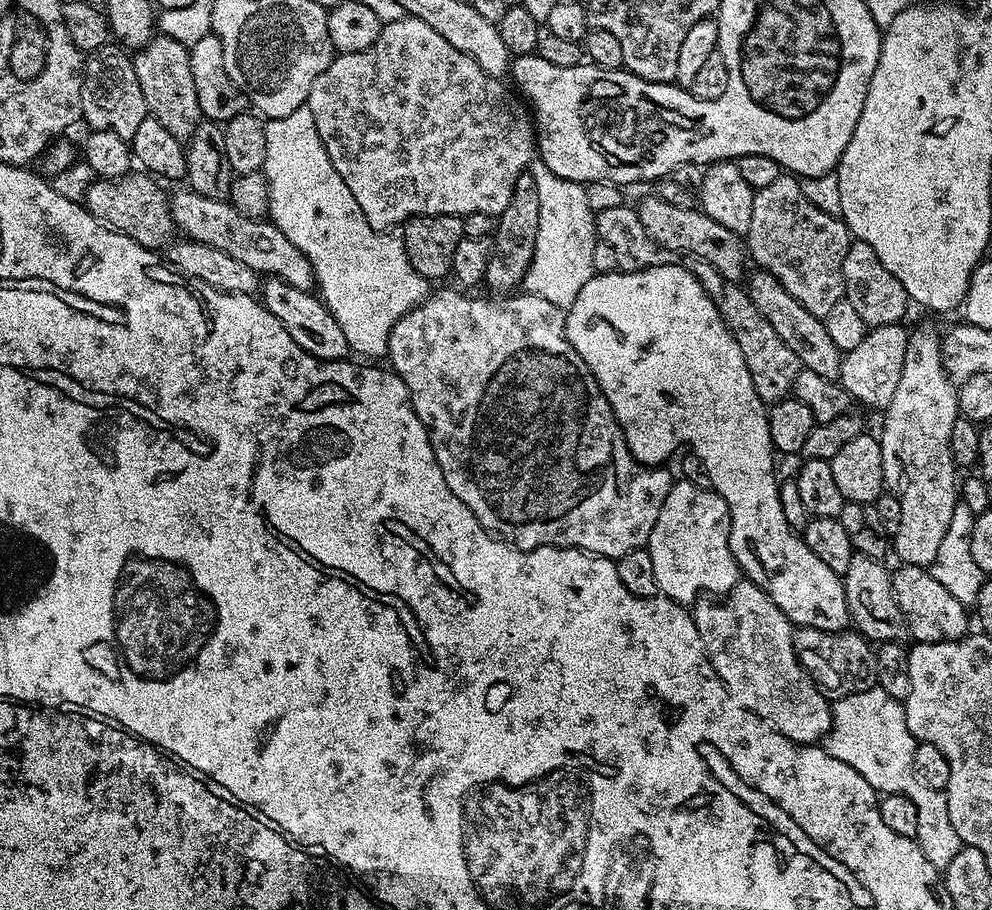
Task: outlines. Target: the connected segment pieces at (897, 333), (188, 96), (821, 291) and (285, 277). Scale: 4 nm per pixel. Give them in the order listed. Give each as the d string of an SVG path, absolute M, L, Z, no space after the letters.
M903 323L883 324L871 329L866 338L862 338L862 343L854 346L854 350L843 353L840 357L840 379L838 383L848 391L857 405L865 404L868 408L883 410L890 406L890 398L894 398L894 393L898 390L898 381L902 378L902 366L906 358L906 346L908 345L909 329L904 329Z
M163 34L153 35L146 47L139 49L131 57L138 86L142 86L142 98L148 107L148 115L153 116L174 138L186 142L200 125L198 93L194 91L194 77L190 70L189 47Z
M782 174L770 186L755 189L754 211L750 217L750 230L746 237L746 252L757 260L763 271L774 274L778 282L810 314L823 317L844 299L842 262L850 233L843 219L824 213L802 194L800 180L791 174Z
M191 190L171 193L170 207L172 223L180 228L185 237L197 240L206 246L215 246L222 254L230 254L230 258L238 258L250 266L261 277L276 276L286 282L289 288L309 291L316 283L316 275L312 273L310 262L296 246L278 230L275 224L267 219L251 220L240 212L237 205L228 200L206 198Z

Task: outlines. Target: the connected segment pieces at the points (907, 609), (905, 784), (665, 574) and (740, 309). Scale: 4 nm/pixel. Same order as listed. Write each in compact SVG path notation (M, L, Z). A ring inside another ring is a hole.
M900 564L897 569L892 572L894 598L898 598L898 606L904 615L904 621L908 627L907 635L913 636L911 639L915 643L937 644L961 640L963 636L969 635L969 609L934 578L931 570L919 568L913 564Z
M870 686L865 692L837 696L831 701L832 729L822 741L822 746L838 762L858 770L877 794L902 794L918 806L918 834L915 841L930 866L941 870L950 866L962 845L958 830L950 822L948 797L944 792L920 784L914 774L914 750L917 741L908 733L906 714L901 701L890 698L879 686Z
M680 478L673 483L670 494L666 494L666 502L662 502L662 510L658 510L658 522L654 522L654 530L650 530L646 547L660 587L659 595L668 596L679 604L695 605L705 594L723 597L742 579L740 567L730 550L730 510L726 502L711 488L694 486L689 480Z
M689 255L687 259L686 266L690 274L694 274L698 282L702 282L702 290L710 294L710 302L714 302L734 342L738 342L738 350L742 350L742 358L746 358L746 370L750 370L750 378L754 382L758 398L768 406L785 399L791 393L794 378L798 378L801 369L800 359L796 357L794 350L790 350L790 346L786 346L786 342L778 338L774 326L766 322L762 314L758 314L758 306L750 302L747 291L737 281L724 280L722 274L718 274L718 270L714 270L714 266L710 266L710 262L702 258Z

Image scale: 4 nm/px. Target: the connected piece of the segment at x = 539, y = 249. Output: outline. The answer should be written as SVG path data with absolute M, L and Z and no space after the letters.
M533 159L530 171L538 186L538 242L534 242L534 258L524 276L523 291L530 296L546 298L566 310L578 298L578 290L590 282L594 266L594 246L598 239L596 218L586 202L583 184L558 178L542 159Z

